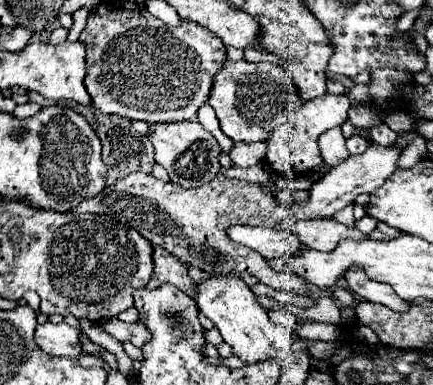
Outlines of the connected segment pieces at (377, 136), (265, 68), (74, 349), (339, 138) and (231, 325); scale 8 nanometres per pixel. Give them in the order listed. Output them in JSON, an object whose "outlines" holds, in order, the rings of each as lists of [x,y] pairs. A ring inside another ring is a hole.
{"outlines":[[[[378,123],[378,125],[370,127],[370,137],[378,145],[392,145],[398,139],[398,135],[386,123]]],[[[224,63],[224,69],[214,77],[214,87],[208,103],[216,111],[220,129],[232,141],[266,141],[270,131],[284,121],[288,121],[300,107],[296,85],[290,81],[288,73],[272,63]]],[[[46,321],[44,325],[38,325],[34,339],[42,347],[42,351],[48,355],[68,357],[68,359],[80,359],[84,355],[84,347],[82,347],[78,329],[66,323],[54,325]]],[[[342,125],[324,131],[318,139],[320,143],[320,153],[324,157],[324,165],[338,165],[344,159],[348,159],[348,149],[346,149],[346,137],[342,135]]],[[[234,273],[228,275],[210,275],[196,283],[196,297],[192,297],[202,315],[206,315],[220,331],[224,341],[232,347],[234,355],[242,357],[244,363],[264,361],[276,355],[284,355],[286,347],[298,339],[290,329],[284,329],[268,319],[266,309],[258,303],[252,289]]]]}

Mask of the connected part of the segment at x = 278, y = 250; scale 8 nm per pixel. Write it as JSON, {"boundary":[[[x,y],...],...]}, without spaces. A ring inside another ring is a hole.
{"boundary":[[[232,225],[228,237],[240,245],[246,245],[258,251],[264,259],[272,257],[294,257],[300,249],[300,239],[284,229],[266,229],[266,227],[250,227],[250,225]]]}

